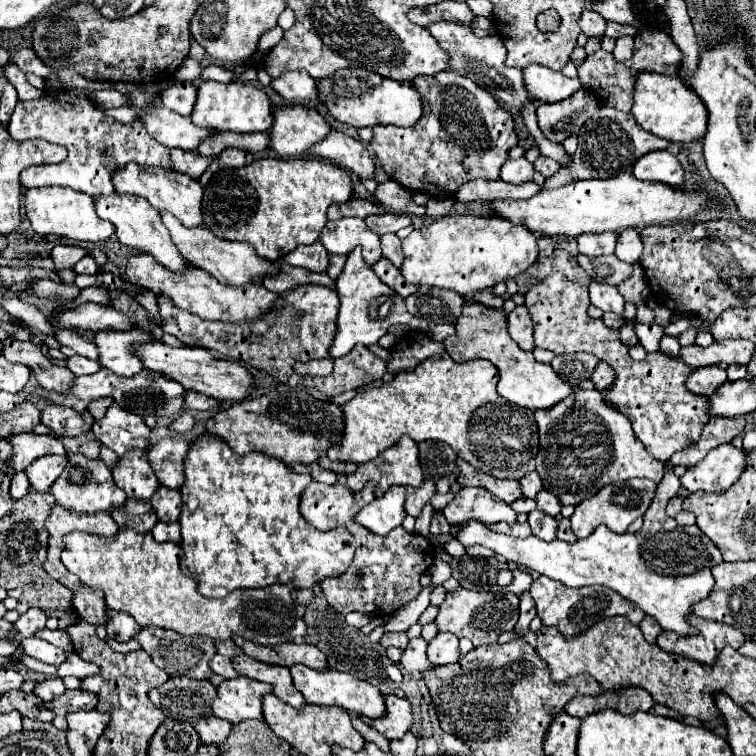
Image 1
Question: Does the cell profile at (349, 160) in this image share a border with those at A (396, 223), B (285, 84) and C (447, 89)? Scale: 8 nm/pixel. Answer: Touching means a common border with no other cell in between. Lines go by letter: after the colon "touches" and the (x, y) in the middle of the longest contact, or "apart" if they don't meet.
A: apart
B: apart
C: touches (372, 155)

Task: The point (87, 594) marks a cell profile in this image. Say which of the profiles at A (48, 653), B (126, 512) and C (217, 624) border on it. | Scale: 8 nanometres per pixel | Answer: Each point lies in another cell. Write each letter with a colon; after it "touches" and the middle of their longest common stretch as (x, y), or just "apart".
A: apart
B: apart
C: touches (100, 590)

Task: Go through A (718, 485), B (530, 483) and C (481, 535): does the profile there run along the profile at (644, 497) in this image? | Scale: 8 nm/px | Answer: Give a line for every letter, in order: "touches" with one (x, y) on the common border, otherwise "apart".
A: apart
B: apart
C: touches (598, 527)

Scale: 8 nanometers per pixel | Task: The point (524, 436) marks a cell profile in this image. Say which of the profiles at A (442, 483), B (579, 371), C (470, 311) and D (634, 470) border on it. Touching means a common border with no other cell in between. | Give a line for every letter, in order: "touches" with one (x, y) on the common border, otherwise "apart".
A: touches (442, 442)
B: apart
C: touches (497, 382)
D: touches (538, 440)

